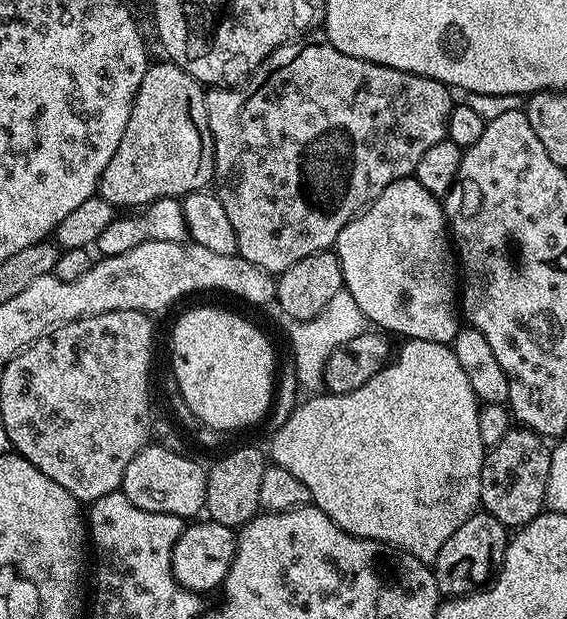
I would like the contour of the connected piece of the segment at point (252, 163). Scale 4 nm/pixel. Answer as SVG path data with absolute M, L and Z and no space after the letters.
M307 35L274 49L255 68L255 72L247 78L242 87L211 87L206 90L205 115L209 115L209 131L215 148L213 192L219 198L221 207L225 207L229 223L233 223L233 235L237 235L239 248L238 256L272 275L283 273L293 267L293 263L298 263L309 255L328 252L334 246L337 235L341 235L341 227L345 227L345 223L349 223L371 205L373 199L377 199L377 195L381 195L381 191L389 187L389 183L412 176L417 163L421 163L421 155L425 155L429 147L434 147L446 138L449 115L453 108L452 90L437 79L397 71L393 67L345 55L345 51L337 51L337 47L333 47L333 43L328 41L326 36L315 36Z

